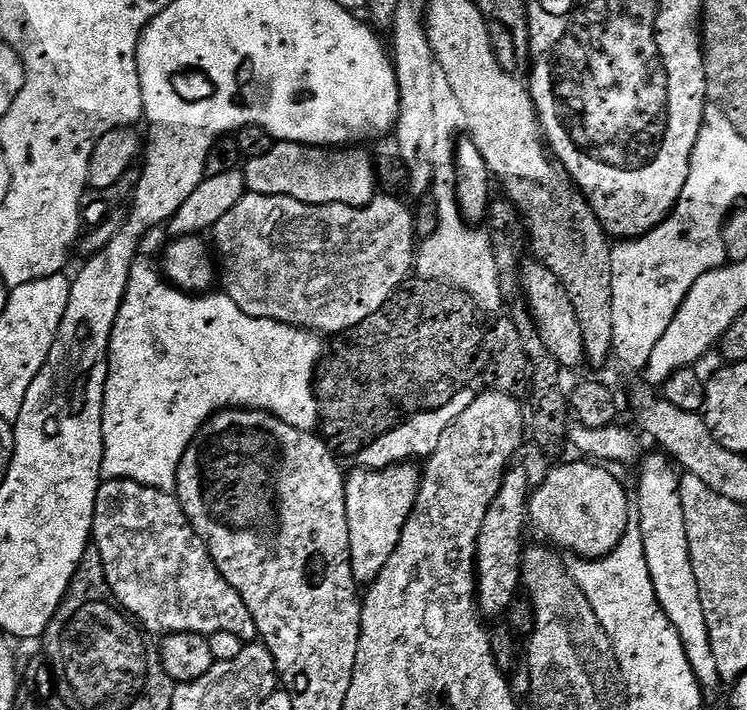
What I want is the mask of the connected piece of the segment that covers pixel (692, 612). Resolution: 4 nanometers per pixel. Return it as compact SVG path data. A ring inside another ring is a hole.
M656 450L653 456L647 456L639 461L640 481L636 484L636 492L634 488L634 508L635 511L636 508L640 511L638 519L642 530L646 566L654 582L658 602L684 643L686 658L694 670L697 682L700 683L701 689L709 690L708 688L718 687L722 683L722 677L718 670L718 662L712 657L706 614L702 610L702 598L698 594L694 566L690 562L686 516L682 514L681 473L663 451Z

